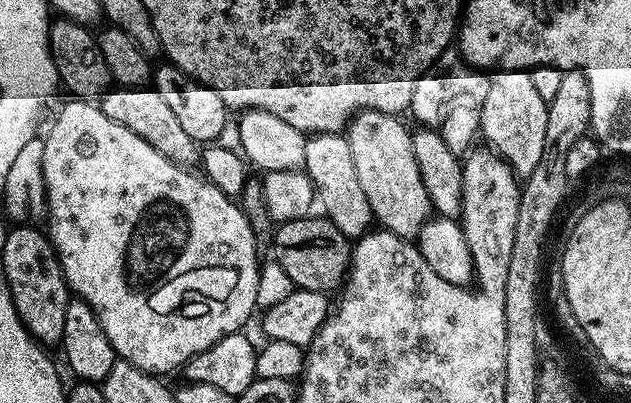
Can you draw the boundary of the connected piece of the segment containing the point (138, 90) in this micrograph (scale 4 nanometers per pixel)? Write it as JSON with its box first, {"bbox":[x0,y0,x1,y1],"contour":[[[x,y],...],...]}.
{"bbox":[98,85,201,168],"contour":[[[112,85],[99,96],[98,105],[110,121],[118,121],[118,125],[126,125],[130,133],[138,133],[142,141],[154,145],[162,157],[174,161],[179,167],[195,168],[200,161],[201,144],[186,133],[186,128],[178,121],[177,115],[170,110],[170,105],[156,91],[155,87],[145,85],[142,87],[122,87]]]}

